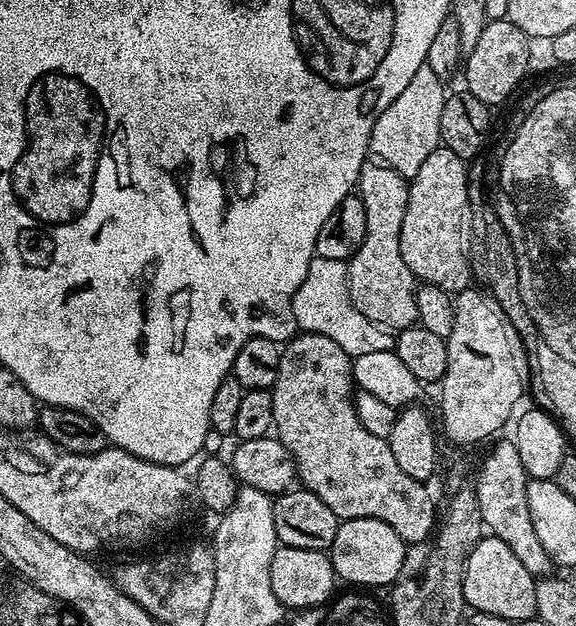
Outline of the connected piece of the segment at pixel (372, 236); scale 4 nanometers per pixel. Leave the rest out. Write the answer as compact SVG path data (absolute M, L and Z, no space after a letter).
M367 161L361 166L357 178L359 194L363 205L367 209L367 237L363 237L363 245L351 258L349 264L349 296L351 305L367 317L367 321L396 333L404 327L411 327L417 323L417 288L418 280L411 273L407 261L403 261L403 253L399 249L399 233L403 229L403 213L407 213L407 197L409 188L406 180L395 169L386 167L380 161Z

